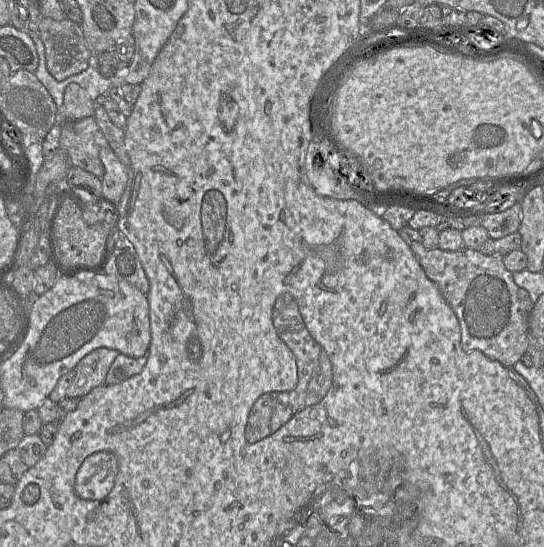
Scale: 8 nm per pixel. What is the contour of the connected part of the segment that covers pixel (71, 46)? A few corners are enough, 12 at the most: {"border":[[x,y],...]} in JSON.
{"border":[[43,18],[38,34],[57,81],[89,66],[79,24]]}

